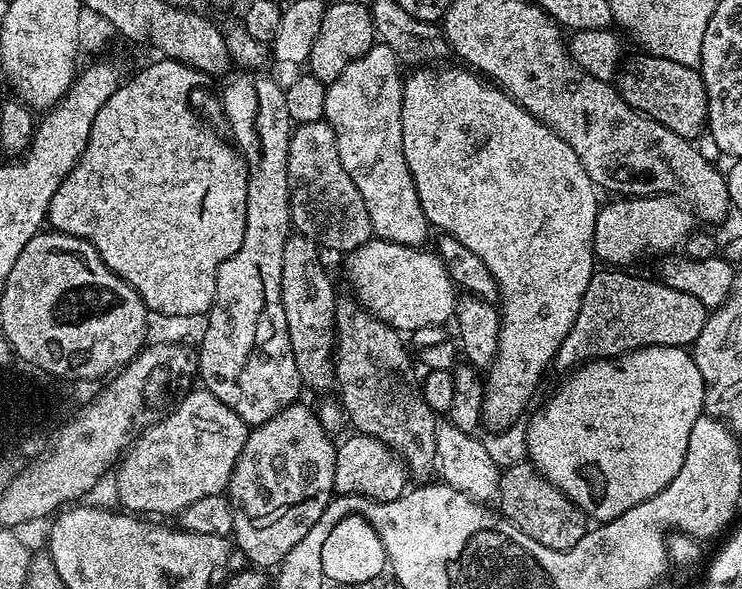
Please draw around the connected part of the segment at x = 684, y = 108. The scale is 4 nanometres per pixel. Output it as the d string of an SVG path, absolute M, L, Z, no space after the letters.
M651 54L641 57L637 64L630 65L625 72L623 69L615 77L614 85L621 98L634 111L660 123L688 141L695 141L696 135L705 131L708 118L708 95L699 71L690 66L682 66L682 62L670 62L670 58Z

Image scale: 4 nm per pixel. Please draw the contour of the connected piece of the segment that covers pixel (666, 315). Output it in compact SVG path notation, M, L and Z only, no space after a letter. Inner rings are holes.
M602 268L595 271L586 292L582 294L582 306L574 318L574 326L568 332L564 345L556 353L555 363L575 365L577 361L586 362L592 357L615 358L631 349L650 348L653 344L682 349L695 344L702 326L709 318L709 309L705 308L696 296L686 294L682 290L665 288L658 280L652 280L626 274L618 268Z

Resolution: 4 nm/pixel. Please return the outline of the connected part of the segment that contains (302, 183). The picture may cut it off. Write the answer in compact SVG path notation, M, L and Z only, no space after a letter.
M327 120L295 125L289 142L289 190L291 192L292 228L299 235L312 239L321 249L329 248L332 252L347 254L353 252L360 244L373 239L370 214L366 210L366 202L362 202L362 194L358 194L358 186L350 182L350 174L342 166L342 158L338 154L336 135Z

